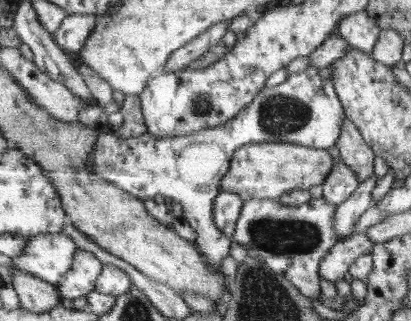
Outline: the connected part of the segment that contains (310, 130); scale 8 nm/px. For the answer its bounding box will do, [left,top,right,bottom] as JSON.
[88,65,347,267]

